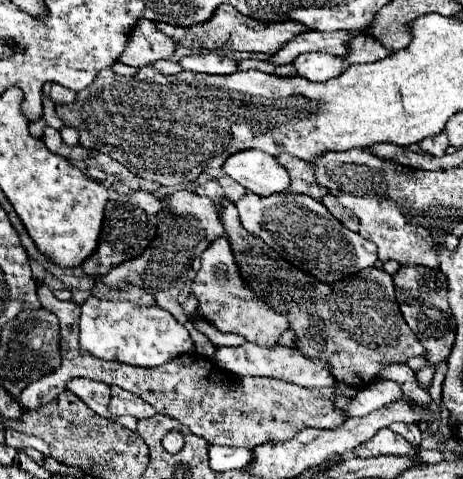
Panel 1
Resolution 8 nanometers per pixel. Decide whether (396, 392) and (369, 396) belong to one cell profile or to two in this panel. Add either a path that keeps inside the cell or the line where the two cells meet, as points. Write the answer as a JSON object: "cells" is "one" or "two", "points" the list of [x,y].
{"cells":"one","points":[[372,397]]}

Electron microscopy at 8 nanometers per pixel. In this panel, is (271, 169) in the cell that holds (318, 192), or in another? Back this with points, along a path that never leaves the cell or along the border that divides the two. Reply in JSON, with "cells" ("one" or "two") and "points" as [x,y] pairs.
{"cells":"two","points":[[278,158],[278,161],[286,168],[286,171],[288,171],[291,177],[289,192]]}

